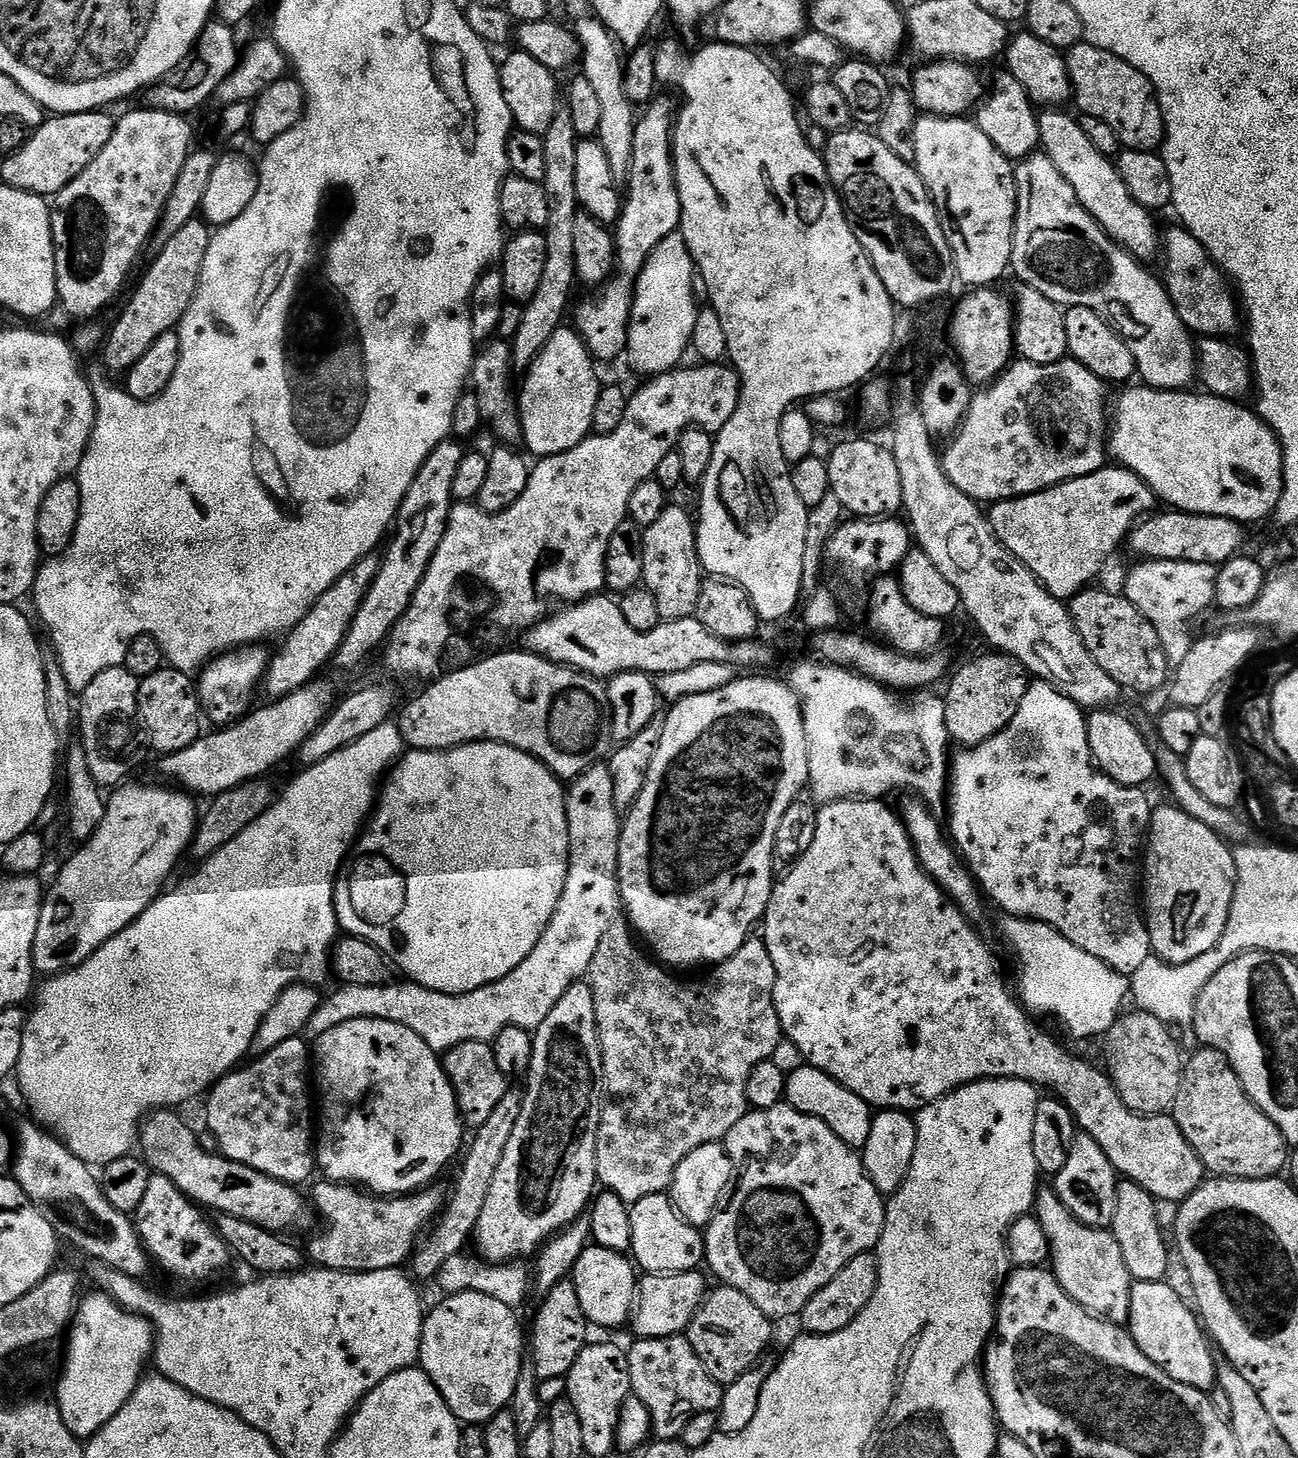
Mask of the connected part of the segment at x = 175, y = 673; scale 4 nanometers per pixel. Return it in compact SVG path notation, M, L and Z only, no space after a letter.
M160 667L156 673L141 679L136 715L143 735L152 743L154 751L164 756L173 756L178 750L186 750L186 746L202 736L202 709L197 681L189 673L177 668Z

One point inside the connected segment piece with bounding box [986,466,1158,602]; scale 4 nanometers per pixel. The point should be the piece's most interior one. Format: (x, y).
(1064, 535)

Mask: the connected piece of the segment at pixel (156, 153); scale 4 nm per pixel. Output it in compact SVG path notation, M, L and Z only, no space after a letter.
M147 106L141 107L141 112L128 112L124 117L116 120L116 132L110 138L110 142L106 142L102 154L98 154L98 158L94 158L94 162L90 162L90 166L86 166L86 170L82 170L82 174L78 174L78 178L74 178L74 182L70 182L57 192L54 197L54 207L52 208L52 241L54 242L54 250L56 251L56 285L58 286L58 304L62 309L65 308L72 316L77 316L77 321L88 322L103 310L107 304L112 304L120 296L120 291L124 288L124 283L128 280L128 275L132 272L132 267L140 260L140 255L144 252L144 247L148 244L151 236L157 235L160 220L164 216L164 207L170 198L170 192L174 190L174 182L178 182L178 174L182 171L182 165L186 163L189 152L193 151L192 144L192 124L188 116L179 116L173 112L157 112L155 108Z

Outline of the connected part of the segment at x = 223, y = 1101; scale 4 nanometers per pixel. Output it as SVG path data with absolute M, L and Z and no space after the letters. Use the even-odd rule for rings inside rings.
M295 1036L286 1042L282 1042L282 1046L274 1046L274 1050L263 1053L249 1068L245 1066L237 1067L235 1070L228 1073L221 1080L216 1081L207 1093L204 1104L204 1120L208 1123L208 1128L212 1131L212 1136L216 1139L215 1147L218 1149L219 1155L224 1156L227 1160L248 1166L270 1178L277 1180L282 1184L290 1184L293 1186L307 1185L313 1179L312 1168L317 1167L316 1154L314 1151L314 1100L308 1097L308 1088L310 1092L310 1044L307 1039Z

